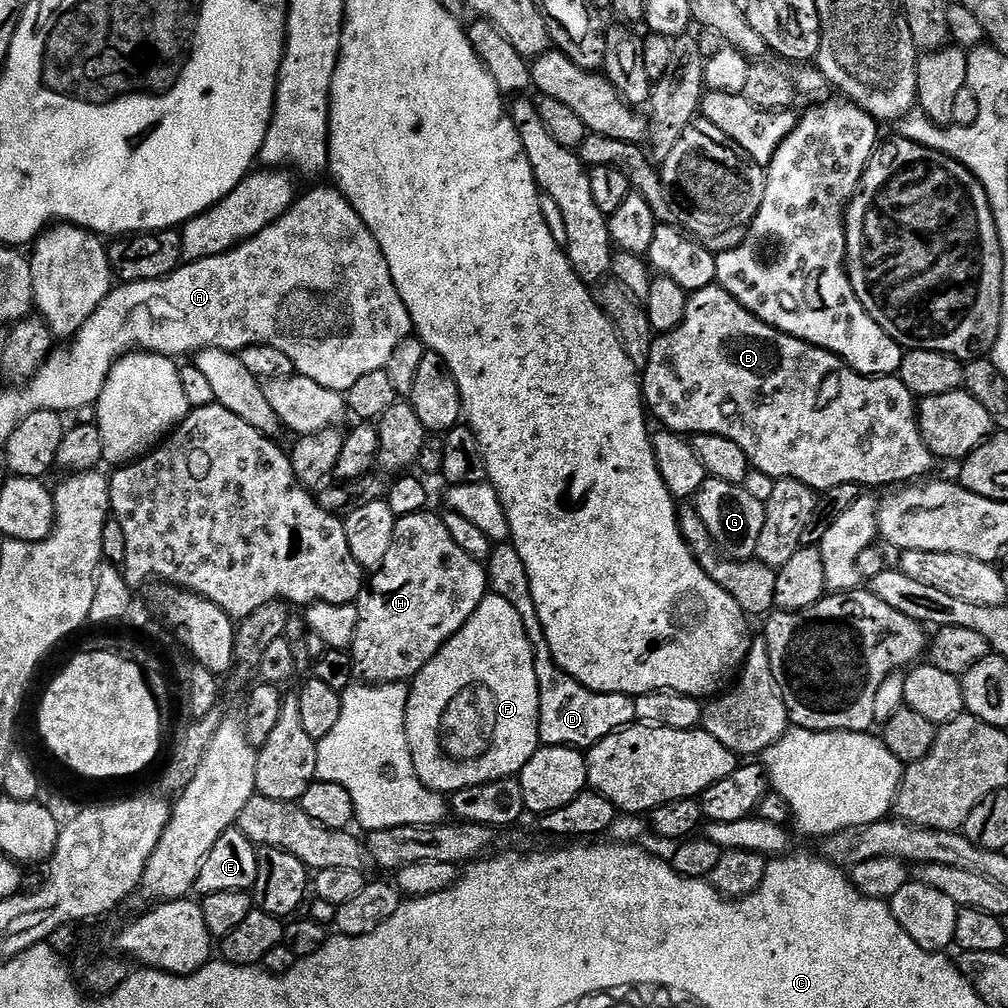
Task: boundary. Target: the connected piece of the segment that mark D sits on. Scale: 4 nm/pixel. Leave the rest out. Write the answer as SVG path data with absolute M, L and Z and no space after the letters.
M511 542L497 543L486 562L486 571L491 595L506 598L506 602L510 602L514 610L518 610L522 617L522 626L526 626L526 638L530 638L532 643L540 695L541 745L587 750L602 738L629 727L636 720L636 701L633 697L595 692L557 668L540 625L534 598L530 594L530 578L526 578L526 566L522 566L522 558L516 547Z

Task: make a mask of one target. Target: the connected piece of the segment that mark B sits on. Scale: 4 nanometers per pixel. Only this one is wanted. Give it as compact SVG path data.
M719 283L706 286L702 290L691 293L688 298L688 305L686 306L686 318L682 318L682 322L676 327L673 332L665 332L657 335L652 342L652 349L650 350L650 358L648 364L642 369L642 395L647 408L647 411L651 413L653 417L657 416L661 420L663 427L670 432L679 432L681 434L695 434L701 432L702 434L722 434L722 438L730 438L730 442L734 442L738 446L742 446L742 451L746 454L749 465L755 471L762 474L770 474L770 478L774 481L777 480L797 480L802 482L806 486L813 488L817 494L830 490L834 486L846 486L847 484L859 484L861 486L867 486L869 484L872 488L880 488L883 484L900 484L896 486L904 486L909 482L920 482L925 479L924 476L932 468L934 463L934 457L932 452L926 446L926 442L922 438L920 433L920 427L916 421L916 409L918 407L917 397L913 396L910 390L906 390L906 386L900 380L899 375L895 376L863 376L860 372L855 372L852 368L849 368L839 356L834 355L832 352L828 352L825 348L819 348L817 344L811 344L805 340L799 340L797 336L791 336L785 332L779 332L776 328L772 328L766 322L762 322L758 319L753 312L746 310L746 306L742 306L734 297L726 291L726 289L720 287Z

